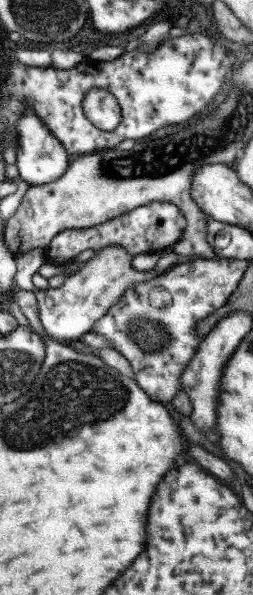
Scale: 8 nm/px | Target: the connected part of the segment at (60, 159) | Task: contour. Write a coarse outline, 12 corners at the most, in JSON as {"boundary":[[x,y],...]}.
{"boundary":[[24,105],[18,121],[18,177],[57,181],[71,155]]}

